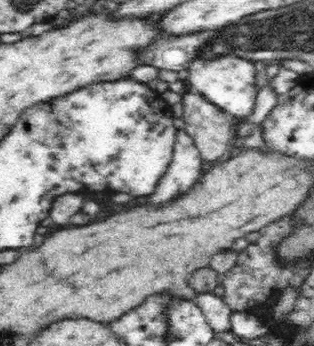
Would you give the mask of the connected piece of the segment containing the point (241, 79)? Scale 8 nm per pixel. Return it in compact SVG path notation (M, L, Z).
M222 56L212 62L201 60L192 62L187 79L192 92L201 95L210 104L218 107L223 114L247 120L254 114L254 108L256 108L256 98L260 87L256 77L256 68L252 61L236 56Z

